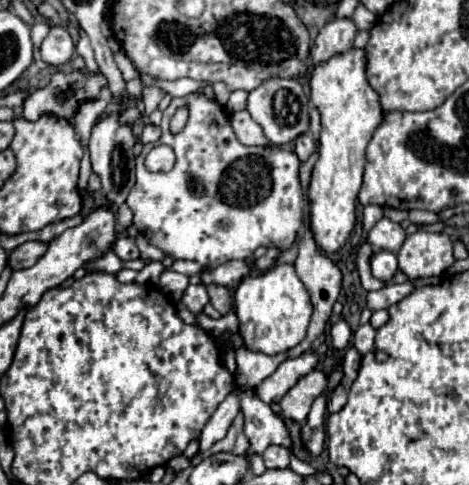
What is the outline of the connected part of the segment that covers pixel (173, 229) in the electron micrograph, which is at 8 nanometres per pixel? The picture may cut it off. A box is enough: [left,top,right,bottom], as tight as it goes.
[126,94,304,266]

